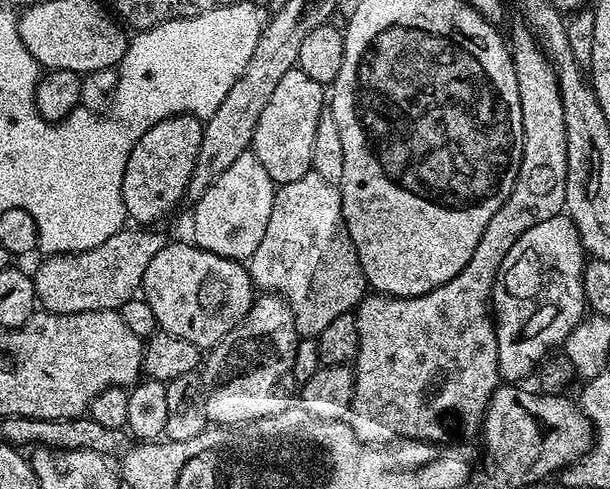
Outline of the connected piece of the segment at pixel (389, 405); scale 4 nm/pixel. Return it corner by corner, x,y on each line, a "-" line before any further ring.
519,24
512,29
510,52
514,63
514,75
518,79
518,99
522,103
522,159
520,160
520,170
516,176
516,182
506,199
506,203
502,203
502,207
498,207
498,211
494,211
494,216
490,219
490,223
486,223
486,231
482,231
482,239
478,239
478,247
474,247
474,255
470,255
470,263
466,263
466,267
462,267
462,271
458,271
458,275
454,275
454,279
434,287
434,291
423,293
417,297
368,295
354,310
358,343
357,353
354,358
355,388
350,408
350,424
354,435
362,442
391,443
397,439
407,439
409,441
437,443
436,441
442,440
455,427
456,421
461,421
464,425
479,426
484,420
484,413
487,411
488,401
491,399
493,391
501,384
502,378
498,367
498,347
496,346
496,326
493,314
490,312
492,284
496,282
496,276
502,267
502,259
510,251
510,247
514,247
516,240
526,231
530,231
530,227
534,227
551,217
561,216
565,212
564,200
566,199
566,119
562,115
562,95
558,87
558,79
556,78
554,67
549,61
547,53
544,52
535,32
527,24

